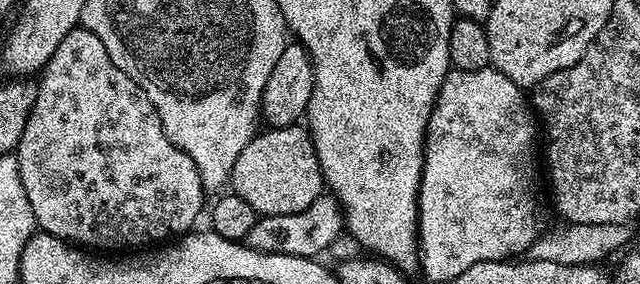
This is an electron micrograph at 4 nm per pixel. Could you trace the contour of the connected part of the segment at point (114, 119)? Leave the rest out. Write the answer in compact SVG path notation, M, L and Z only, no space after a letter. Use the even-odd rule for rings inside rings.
M81 27L68 31L68 35L64 35L60 42L60 47L56 47L52 59L48 59L48 63L43 67L37 83L36 103L32 107L32 115L28 115L28 127L24 127L24 135L20 135L16 156L20 167L20 179L24 183L24 195L28 195L32 215L41 232L51 233L53 237L59 237L62 241L71 242L79 247L89 247L94 251L130 251L135 247L150 247L155 243L169 242L175 235L185 235L195 228L194 220L204 213L204 190L200 171L196 171L196 163L192 163L190 156L180 151L180 147L176 147L172 139L168 139L160 123L160 115L156 115L156 107L152 107L152 99L148 99L148 95L144 95L139 85L128 75L124 75L124 71L120 71L116 63L112 63L104 43L100 43L100 39L92 35L92 31Z

